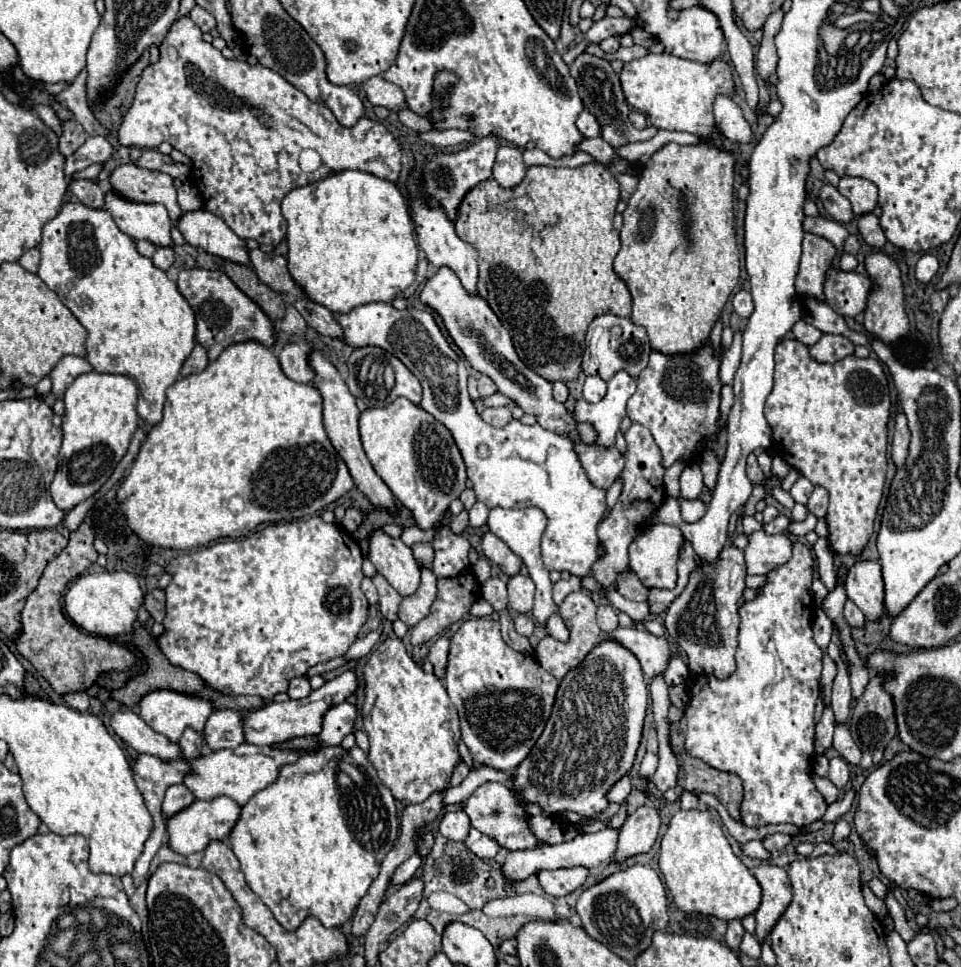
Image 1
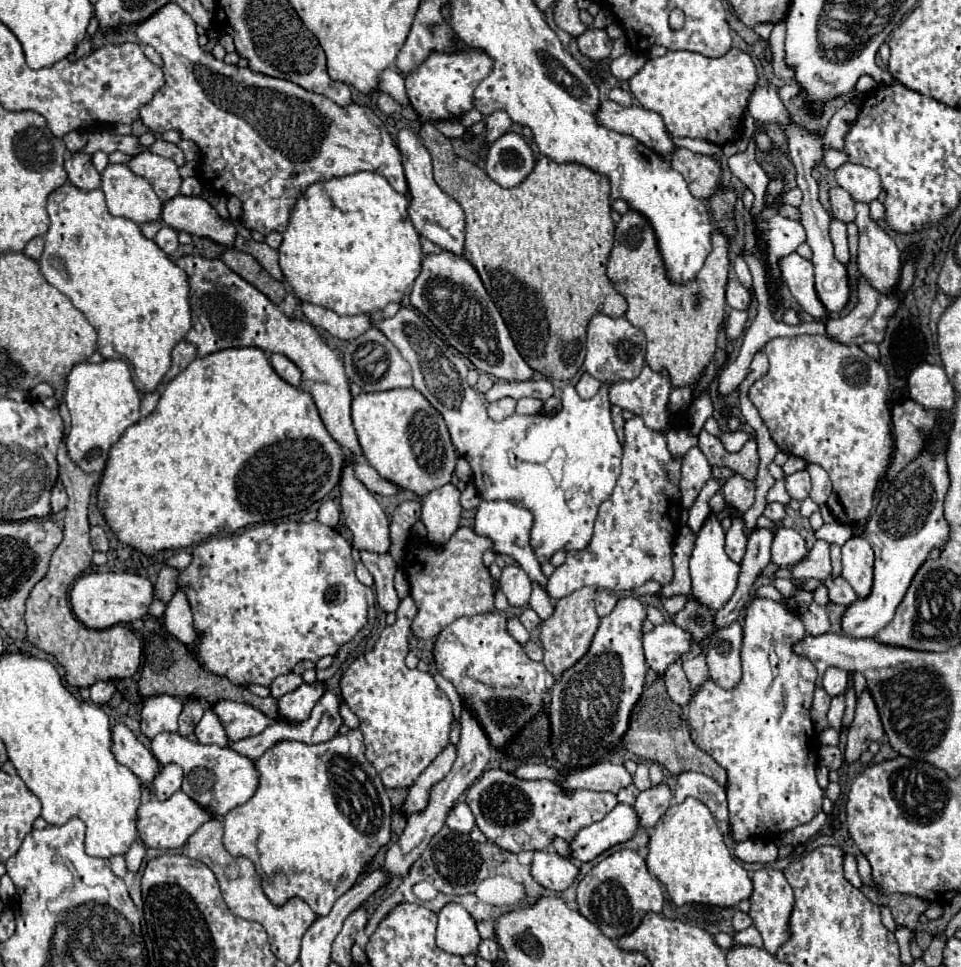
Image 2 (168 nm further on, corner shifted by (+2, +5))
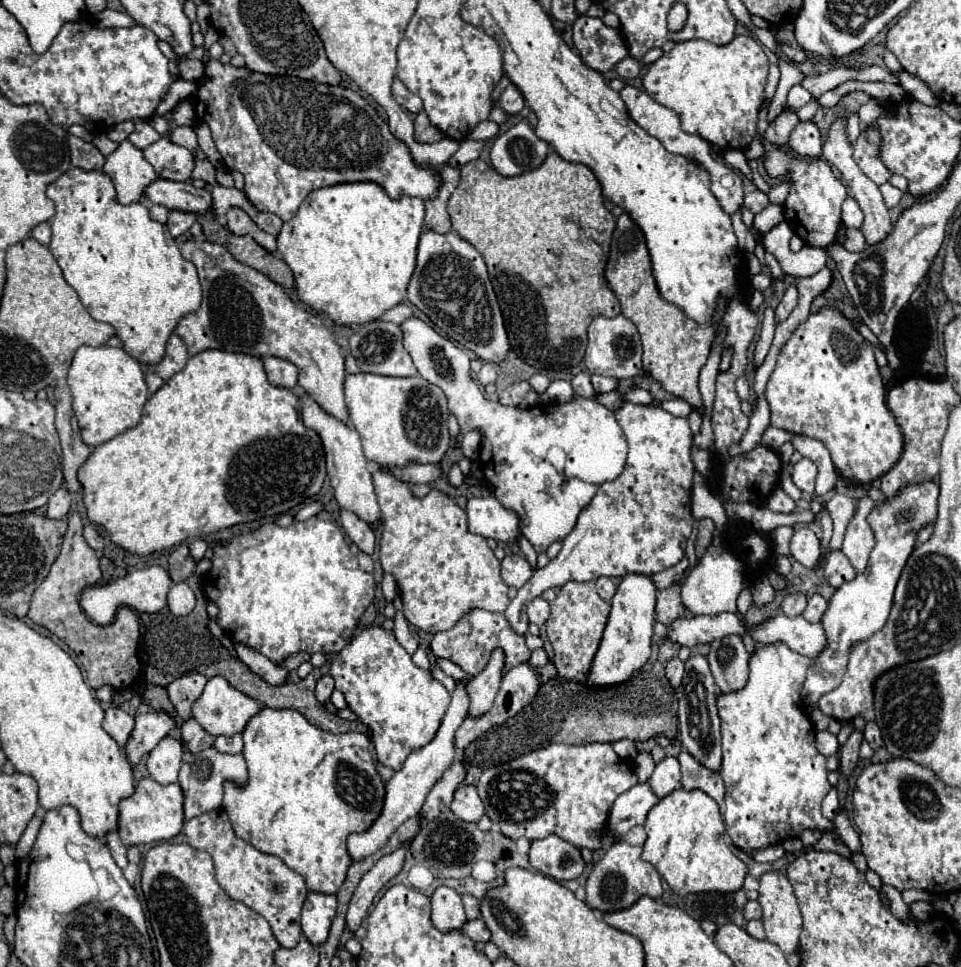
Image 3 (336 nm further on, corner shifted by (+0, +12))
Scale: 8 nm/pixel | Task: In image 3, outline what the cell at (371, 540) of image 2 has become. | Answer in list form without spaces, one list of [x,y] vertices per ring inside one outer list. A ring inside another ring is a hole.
[[[301,393],[299,403],[301,403],[303,425],[307,429],[317,431],[317,435],[321,437],[323,451],[325,451],[327,477],[329,477],[329,483],[333,487],[333,493],[335,493],[339,507],[345,507],[345,509],[357,513],[365,523],[377,523],[381,511],[379,511],[379,505],[377,505],[377,495],[375,495],[375,489],[373,489],[371,471],[367,469],[367,459],[363,455],[359,433],[349,423],[343,423],[343,421],[335,419],[333,415],[325,413],[309,393]]]

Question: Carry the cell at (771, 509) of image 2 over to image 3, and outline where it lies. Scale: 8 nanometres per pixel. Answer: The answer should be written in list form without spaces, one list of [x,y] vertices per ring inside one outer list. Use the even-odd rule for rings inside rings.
[[[775,489],[767,497],[767,507],[771,511],[777,511],[777,513],[793,513],[795,511],[795,501],[791,497],[787,497],[781,489]]]

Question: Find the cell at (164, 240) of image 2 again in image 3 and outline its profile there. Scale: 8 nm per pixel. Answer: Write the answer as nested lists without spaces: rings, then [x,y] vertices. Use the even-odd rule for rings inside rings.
[[[173,209],[173,211],[169,213],[169,219],[167,219],[169,233],[171,233],[173,237],[179,237],[179,235],[183,235],[185,231],[189,231],[191,225],[193,225],[197,219],[199,219],[197,213],[187,213],[187,211],[177,211],[177,209]]]

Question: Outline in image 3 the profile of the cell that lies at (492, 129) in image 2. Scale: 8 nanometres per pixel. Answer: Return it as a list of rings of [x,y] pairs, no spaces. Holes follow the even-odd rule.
[[[509,85],[499,97],[499,107],[509,115],[517,115],[525,105],[527,105],[525,97],[519,91],[519,87],[515,87],[515,85]]]

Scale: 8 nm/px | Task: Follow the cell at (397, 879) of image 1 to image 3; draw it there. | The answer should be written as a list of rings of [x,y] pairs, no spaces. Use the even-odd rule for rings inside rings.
[[[325,893],[307,895],[301,911],[301,929],[303,935],[313,945],[321,945],[327,939],[331,919],[335,917],[335,907],[337,907],[335,895],[325,895]]]

